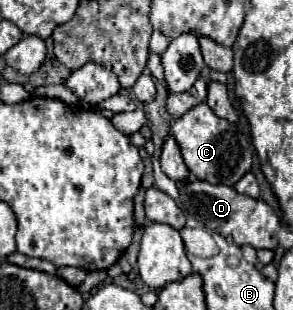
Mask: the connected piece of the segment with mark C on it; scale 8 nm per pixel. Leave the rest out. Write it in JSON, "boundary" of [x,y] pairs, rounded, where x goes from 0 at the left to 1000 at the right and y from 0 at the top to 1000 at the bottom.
{"boundary":[[[703,332],[669,339],[635,371],[601,384],[580,429],[608,455],[621,481],[621,506],[669,577],[689,577],[710,590],[799,597],[860,539],[860,468],[846,442],[799,397],[737,377]]]}

